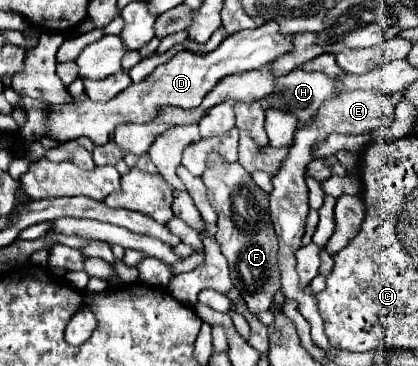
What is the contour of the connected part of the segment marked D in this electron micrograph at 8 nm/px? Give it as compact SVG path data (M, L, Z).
M265 21L261 27L245 29L239 33L229 35L221 41L221 45L211 53L191 53L191 51L179 51L169 63L159 65L149 77L145 77L141 83L129 85L125 91L121 91L115 99L107 103L97 103L91 99L81 99L75 103L63 103L59 105L47 105L37 99L21 97L21 111L25 113L27 121L19 129L17 139L23 145L31 145L37 141L37 135L47 135L49 139L57 143L65 143L69 139L87 137L95 145L107 143L111 131L119 123L145 123L147 119L155 117L155 111L163 105L177 105L183 109L193 109L201 103L201 99L217 85L217 81L225 75L237 75L253 69L267 67L271 61L283 57L285 53L293 51L291 35L283 35L279 31L277 21Z

